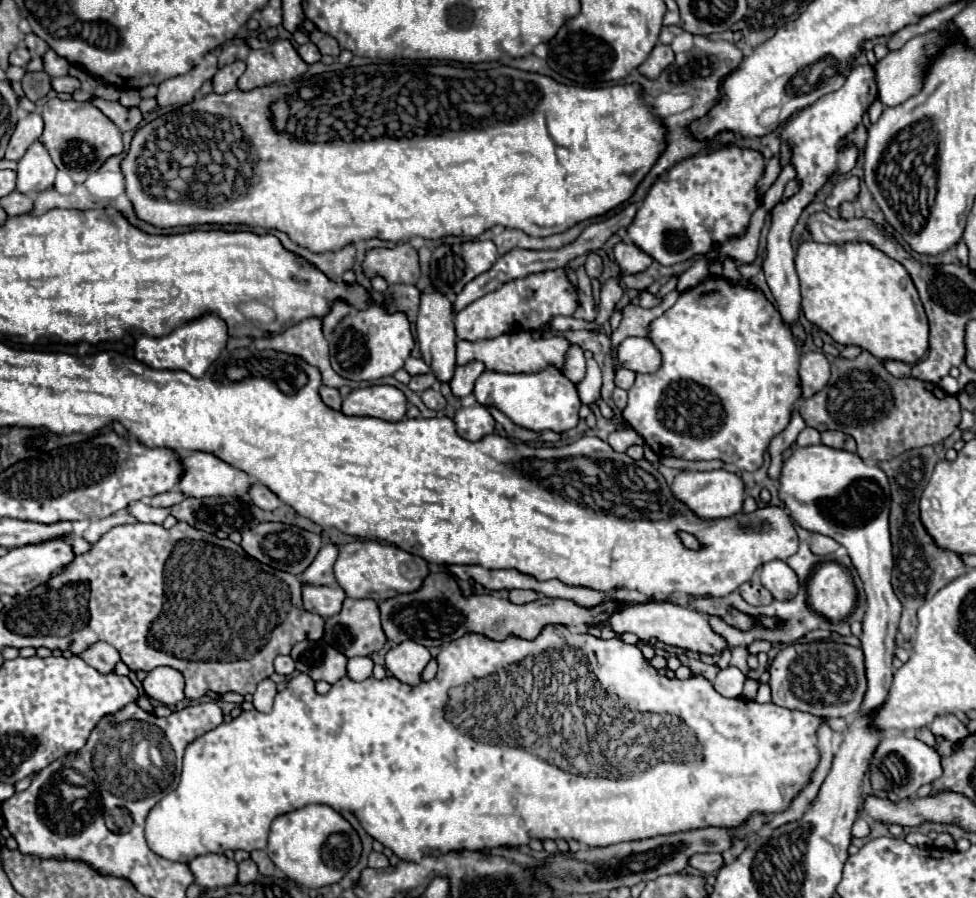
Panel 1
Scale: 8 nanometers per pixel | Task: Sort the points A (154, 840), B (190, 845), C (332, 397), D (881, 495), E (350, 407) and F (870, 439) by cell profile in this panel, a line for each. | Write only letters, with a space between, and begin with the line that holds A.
A B
C
D
E
F

